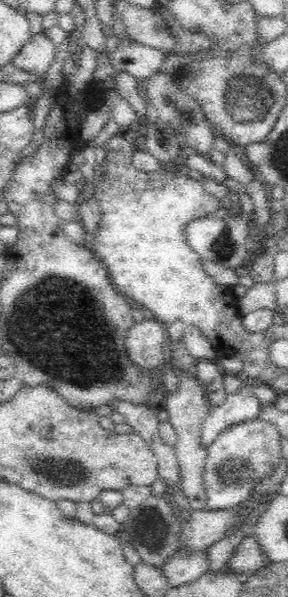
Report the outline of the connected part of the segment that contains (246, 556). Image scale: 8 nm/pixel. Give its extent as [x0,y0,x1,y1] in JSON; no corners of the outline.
[228,536,272,575]

